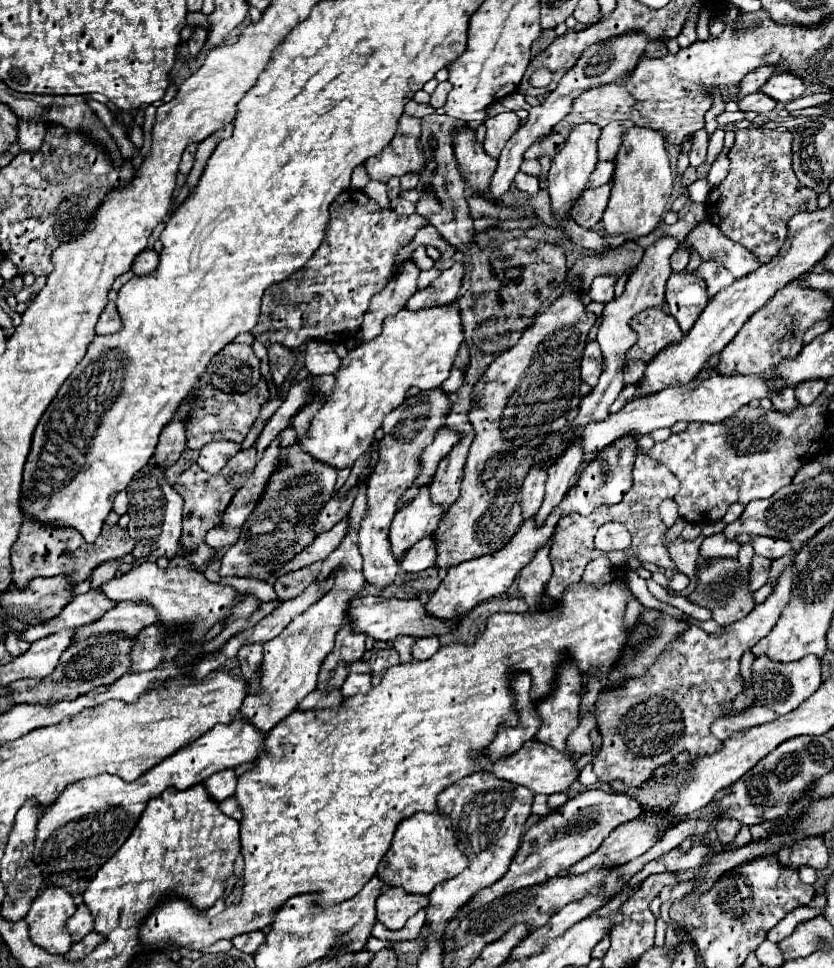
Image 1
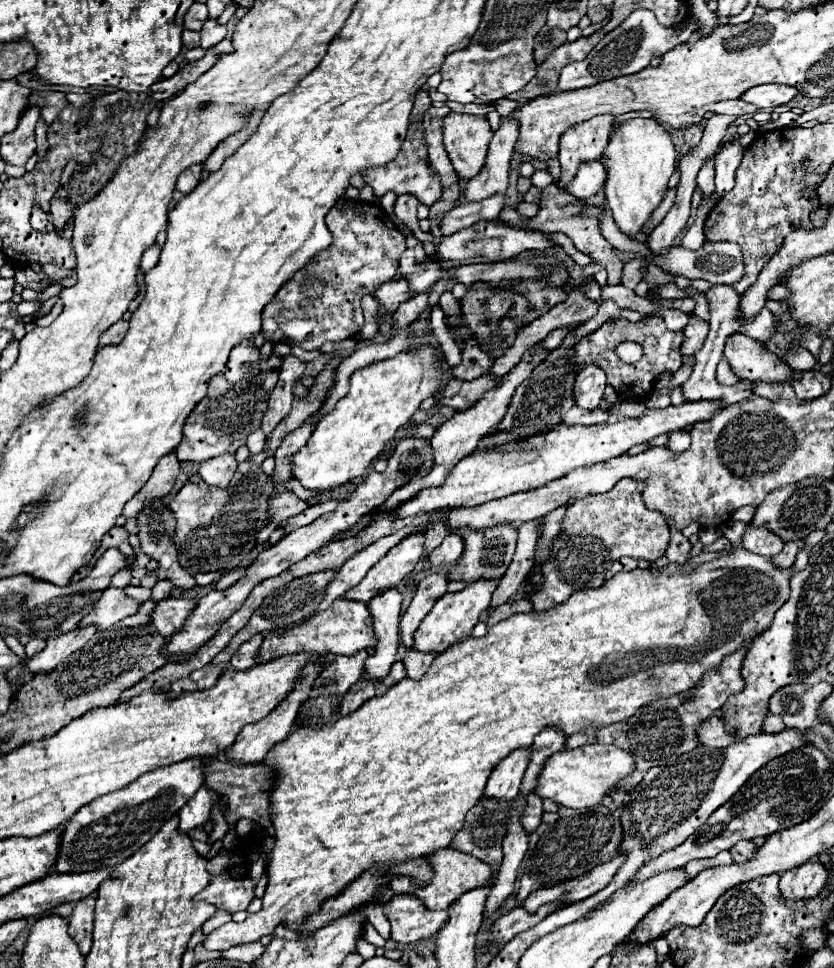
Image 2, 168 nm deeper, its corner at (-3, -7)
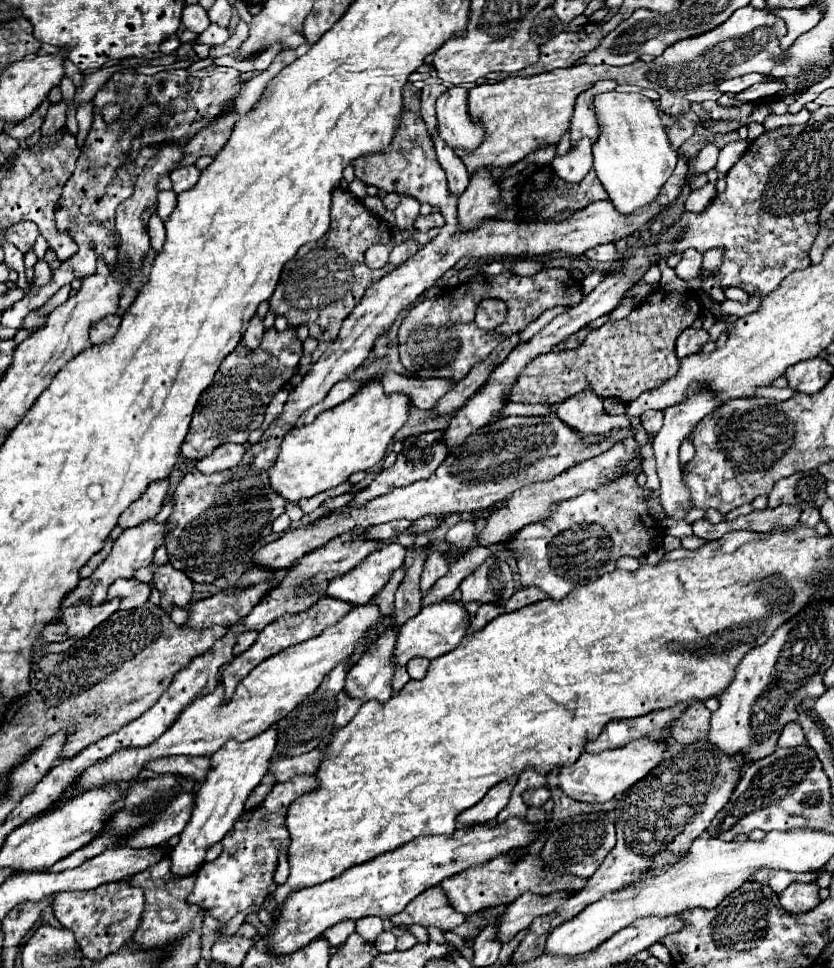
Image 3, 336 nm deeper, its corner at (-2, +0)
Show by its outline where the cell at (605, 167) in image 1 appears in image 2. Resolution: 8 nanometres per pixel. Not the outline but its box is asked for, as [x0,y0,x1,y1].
[566,162,606,198]

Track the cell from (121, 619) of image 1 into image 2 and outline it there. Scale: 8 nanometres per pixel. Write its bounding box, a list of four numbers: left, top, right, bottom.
[152,598,196,636]

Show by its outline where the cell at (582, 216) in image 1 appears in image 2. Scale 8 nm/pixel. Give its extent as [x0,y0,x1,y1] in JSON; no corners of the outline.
[524,184,622,284]

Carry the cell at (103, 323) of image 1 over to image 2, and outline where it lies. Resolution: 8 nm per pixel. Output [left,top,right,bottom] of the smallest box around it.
[100,320,128,348]

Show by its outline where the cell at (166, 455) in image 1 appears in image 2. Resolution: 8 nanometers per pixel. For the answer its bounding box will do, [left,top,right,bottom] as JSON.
[124,456,180,520]

